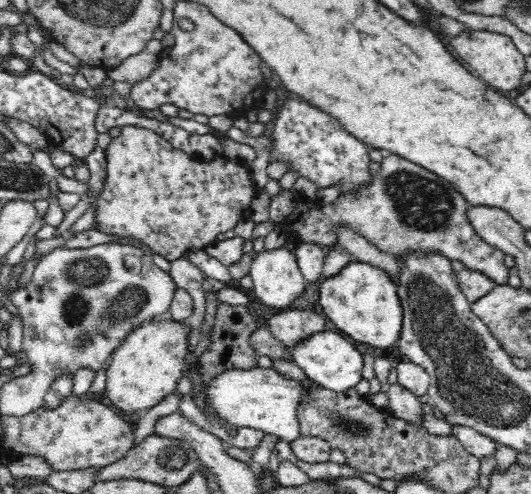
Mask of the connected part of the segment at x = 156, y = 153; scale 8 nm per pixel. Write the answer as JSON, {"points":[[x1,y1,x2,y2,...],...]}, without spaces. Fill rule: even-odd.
{"points":[[124,126,120,136,113,138,104,152,107,162,106,179,98,196,98,204,96,204,96,208,94,208,96,209,96,212,94,212,94,223,98,225,98,230,105,232,106,234,117,234,118,236,137,238,149,246,151,250,154,250,156,254,162,255,162,257,169,262,179,260,188,251,197,251,212,245,216,242,218,234,224,234,225,232,228,232,228,230,232,230,236,224,240,222,240,219,244,219,249,215,250,204,252,204,252,200,254,200,254,197,258,192,258,190,254,189,254,181,250,176,248,166,245,164,225,158,224,156,208,162,198,160,189,154,186,154,186,152,174,148,171,145,171,142,168,142,163,136,160,136,160,134,149,130,148,128]]}

